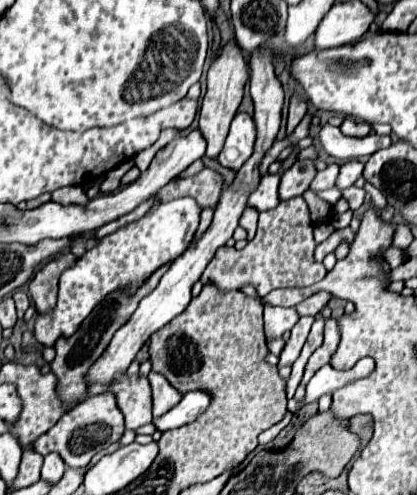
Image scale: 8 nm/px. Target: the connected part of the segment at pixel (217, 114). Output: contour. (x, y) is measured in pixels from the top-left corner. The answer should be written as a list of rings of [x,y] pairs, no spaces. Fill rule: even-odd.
[[[234,43],[224,45],[218,59],[208,69],[208,91],[204,95],[204,103],[200,109],[200,131],[204,133],[204,137],[208,141],[208,149],[206,149],[208,157],[218,157],[218,153],[224,145],[224,139],[228,135],[230,121],[234,119],[238,105],[242,101],[242,91],[244,91],[246,81],[248,81],[248,67],[244,63],[240,47]]]

